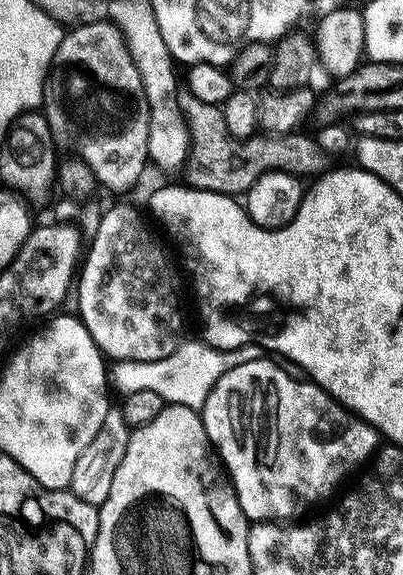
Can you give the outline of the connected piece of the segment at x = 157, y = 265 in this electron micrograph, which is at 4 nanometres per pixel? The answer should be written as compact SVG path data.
M118 204L103 211L100 228L89 241L81 272L78 284L76 280L76 312L103 357L114 362L156 362L178 349L178 335L182 332L178 272L161 242L150 233L132 205Z

